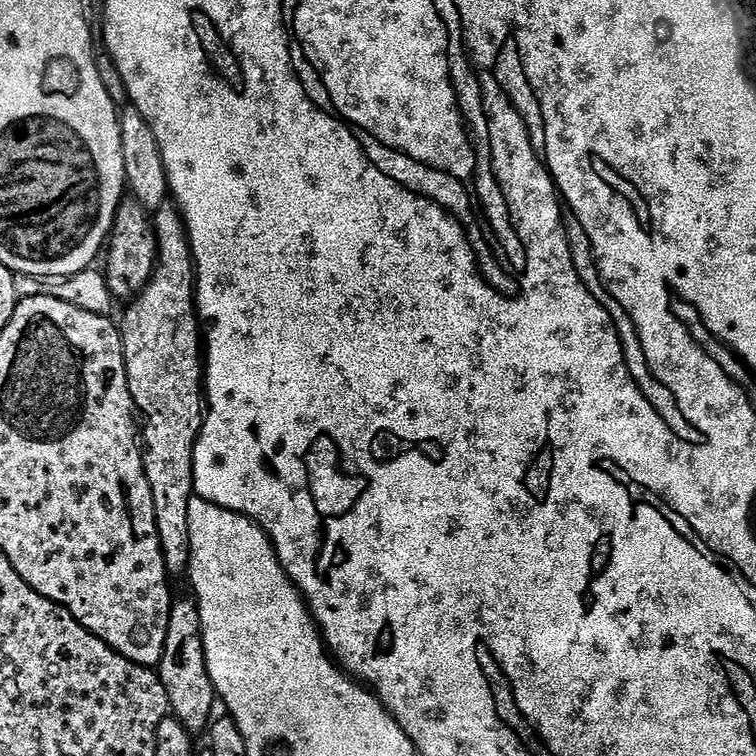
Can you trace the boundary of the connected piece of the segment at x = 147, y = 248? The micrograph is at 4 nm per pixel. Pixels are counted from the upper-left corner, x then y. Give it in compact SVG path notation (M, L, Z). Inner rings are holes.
M125 199L116 211L110 239L106 244L106 256L107 252L106 275L112 295L117 301L131 301L148 285L156 268L156 227L152 225L149 209L141 206L139 200Z

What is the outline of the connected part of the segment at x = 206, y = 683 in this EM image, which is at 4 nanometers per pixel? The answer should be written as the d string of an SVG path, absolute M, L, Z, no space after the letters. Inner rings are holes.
M173 599L170 622L166 626L166 646L158 665L160 681L166 690L166 698L171 715L186 726L193 734L207 733L214 719L212 707L217 707L216 687L210 682L206 666L206 650L202 638L200 605L195 599Z

